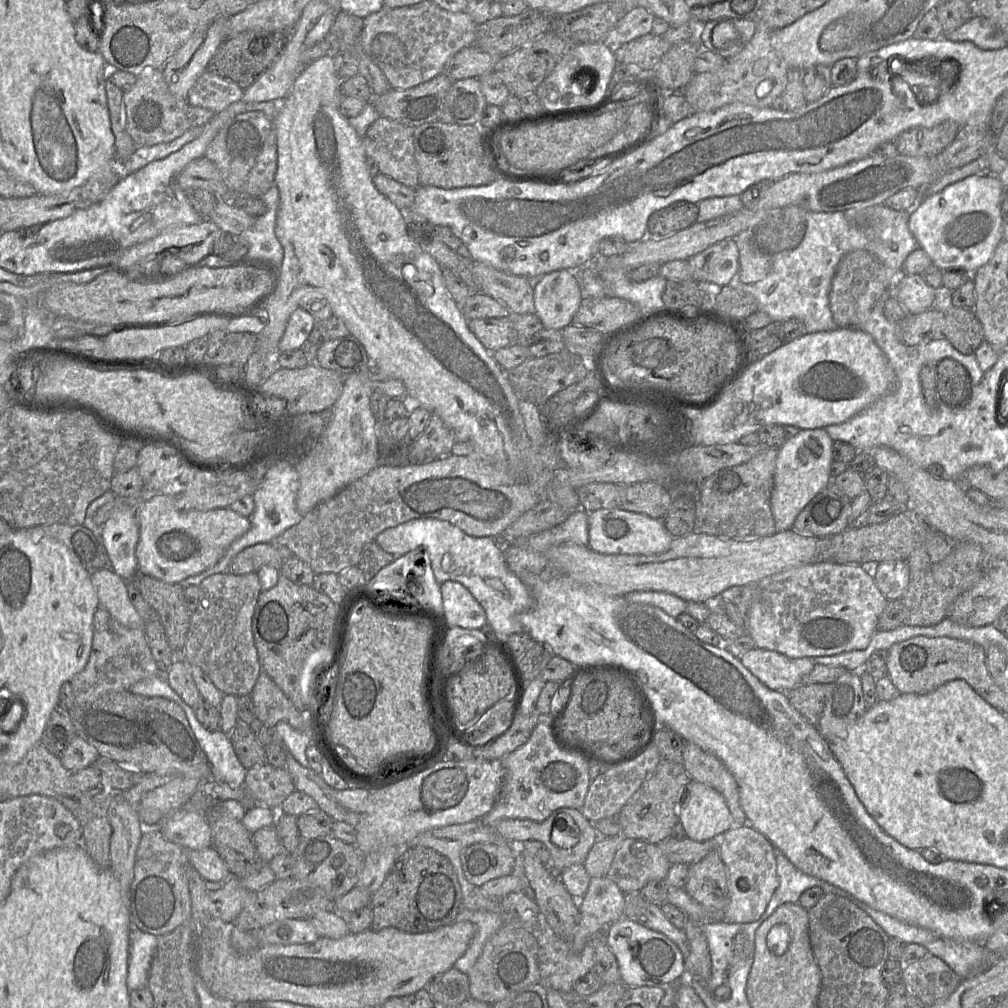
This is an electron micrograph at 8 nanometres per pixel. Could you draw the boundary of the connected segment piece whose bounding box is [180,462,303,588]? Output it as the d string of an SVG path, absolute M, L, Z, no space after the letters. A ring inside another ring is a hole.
M279 462L271 465L253 493L255 508L248 517L250 529L239 539L234 541L226 550L223 557L217 564L199 574L190 576L180 582L183 588L190 585L199 586L200 583L213 574L229 574L227 569L232 559L243 549L258 543L269 543L282 535L287 529L298 524L302 520L302 515L296 508L296 496L299 488L299 478L297 468L286 462Z

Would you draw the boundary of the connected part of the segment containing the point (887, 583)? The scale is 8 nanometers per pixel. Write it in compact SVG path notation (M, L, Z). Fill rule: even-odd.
M906 560L881 562L871 575L888 601L901 599L910 583L910 569Z

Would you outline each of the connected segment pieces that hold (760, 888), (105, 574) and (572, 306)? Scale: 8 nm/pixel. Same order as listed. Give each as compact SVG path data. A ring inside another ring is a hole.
M750 825L733 826L718 840L718 851L727 871L728 899L721 914L708 911L693 900L685 889L670 888L667 903L680 909L696 923L723 921L728 923L750 923L758 920L764 913L778 886L776 871L776 849L774 845Z
M102 569L91 574L91 582L99 606L125 627L143 629L145 621L131 603L126 582L120 576L111 569Z
M561 269L533 282L535 314L546 329L562 330L572 323L583 300L578 271Z

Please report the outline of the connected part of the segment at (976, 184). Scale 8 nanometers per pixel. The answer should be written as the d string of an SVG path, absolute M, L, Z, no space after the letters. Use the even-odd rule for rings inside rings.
M993 174L968 176L926 197L911 211L909 230L935 266L942 271L960 268L972 276L1002 241L1001 200L1005 193L1005 186Z

